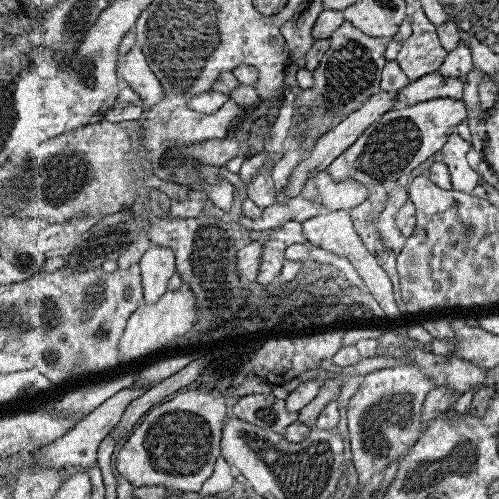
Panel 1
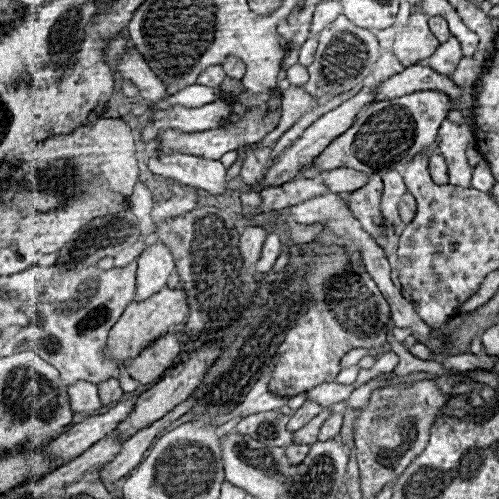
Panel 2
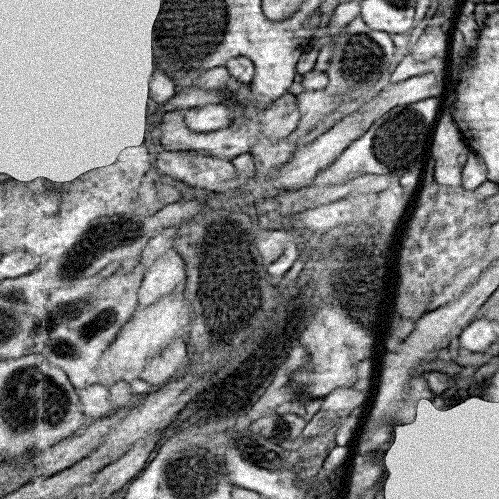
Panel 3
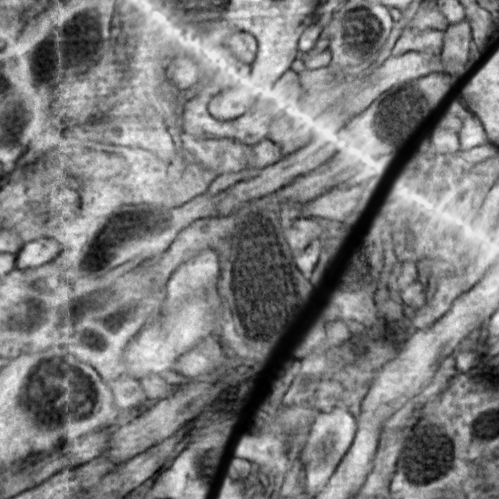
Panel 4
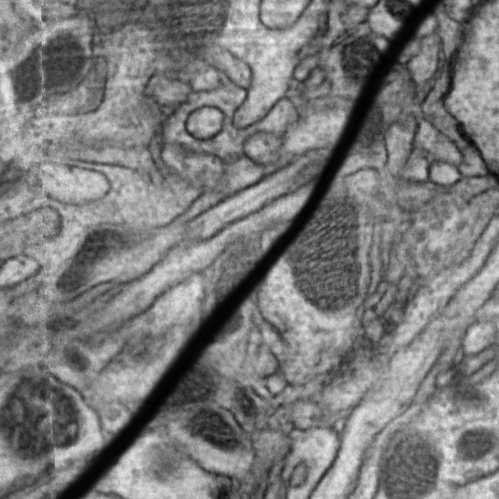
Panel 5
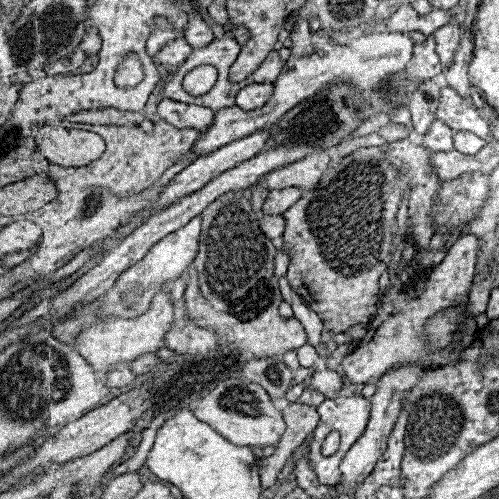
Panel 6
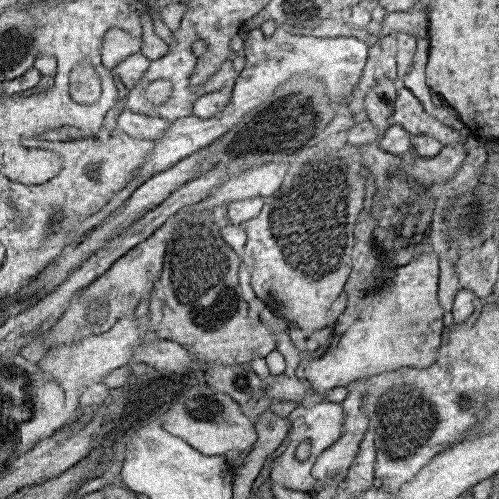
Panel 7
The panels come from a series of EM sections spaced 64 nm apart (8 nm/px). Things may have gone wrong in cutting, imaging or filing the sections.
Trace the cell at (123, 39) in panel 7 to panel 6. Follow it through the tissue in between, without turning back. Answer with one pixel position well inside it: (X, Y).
(165, 32)

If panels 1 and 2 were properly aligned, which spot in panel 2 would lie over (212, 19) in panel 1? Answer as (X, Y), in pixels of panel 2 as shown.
(206, 16)

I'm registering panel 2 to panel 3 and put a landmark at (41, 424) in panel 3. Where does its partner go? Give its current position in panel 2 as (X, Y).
(35, 423)

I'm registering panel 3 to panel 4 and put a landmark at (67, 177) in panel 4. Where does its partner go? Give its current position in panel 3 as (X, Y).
(46, 190)

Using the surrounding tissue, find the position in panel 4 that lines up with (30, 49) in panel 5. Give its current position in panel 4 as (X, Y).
(46, 30)

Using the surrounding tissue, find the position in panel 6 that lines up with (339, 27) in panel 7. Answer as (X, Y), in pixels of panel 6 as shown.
(385, 22)

